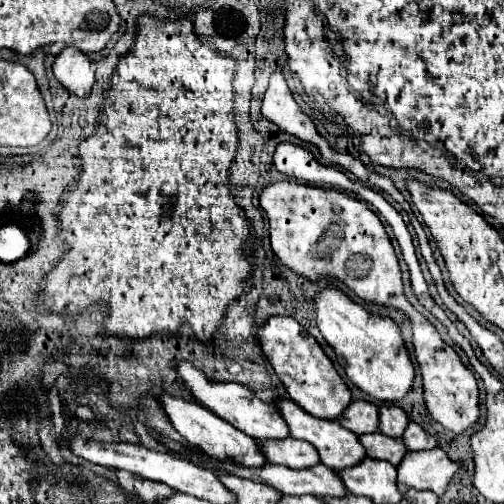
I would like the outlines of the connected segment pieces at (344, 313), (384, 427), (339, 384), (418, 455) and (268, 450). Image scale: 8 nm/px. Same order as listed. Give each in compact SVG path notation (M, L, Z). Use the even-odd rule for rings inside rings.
M332 283L324 285L314 297L314 309L322 337L342 361L348 379L366 395L378 401L400 401L412 389L414 363L396 321L368 313Z
M382 407L380 409L380 431L388 437L402 437L402 433L406 431L406 425L410 423L406 411L402 411L402 407Z
M270 317L260 329L258 339L264 355L272 363L278 379L286 387L290 399L306 409L306 413L322 419L338 419L352 403L352 393L342 381L334 363L326 357L318 341L292 317Z
M436 447L430 451L410 451L398 465L398 489L430 489L438 497L444 495L450 479L456 475L458 463L452 461L444 449Z
M292 437L278 441L260 441L260 449L266 453L268 463L286 465L290 469L308 469L320 463L318 451L310 443Z

